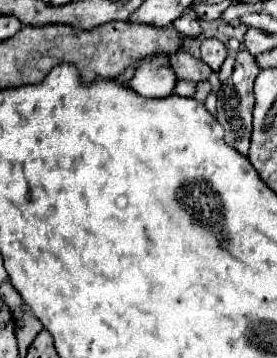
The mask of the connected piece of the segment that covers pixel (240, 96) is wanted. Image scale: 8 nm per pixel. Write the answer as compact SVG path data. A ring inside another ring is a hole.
M241 49L235 59L233 73L227 81L223 81L219 93L217 93L217 121L225 129L225 143L237 149L241 155L247 157L249 153L249 141L251 141L251 117L253 117L253 83L259 75L259 67L255 65L255 57L247 51Z

